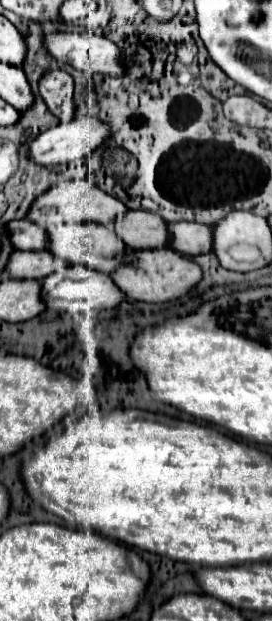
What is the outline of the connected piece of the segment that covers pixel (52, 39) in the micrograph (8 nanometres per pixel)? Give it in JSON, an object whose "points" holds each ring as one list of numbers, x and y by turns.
{"points":[[46,33,44,49,58,61,74,65,84,73,122,73,118,47,106,37,92,33]]}

